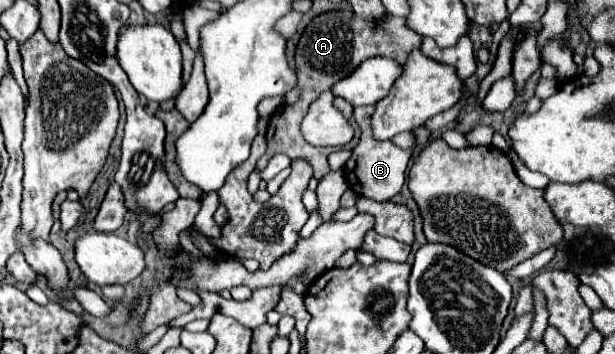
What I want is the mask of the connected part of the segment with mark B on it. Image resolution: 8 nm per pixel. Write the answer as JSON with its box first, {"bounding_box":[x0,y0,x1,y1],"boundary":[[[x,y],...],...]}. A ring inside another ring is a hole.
{"bounding_box":[344,106,412,202],"boundary":[[[374,106],[356,108],[354,116],[362,128],[362,140],[352,150],[352,158],[344,166],[344,178],[358,196],[368,196],[372,200],[383,202],[400,192],[404,184],[404,172],[408,168],[408,160],[412,158],[412,150],[402,150],[394,142],[378,142],[372,136],[372,126],[370,126],[372,114],[374,114]]]}

